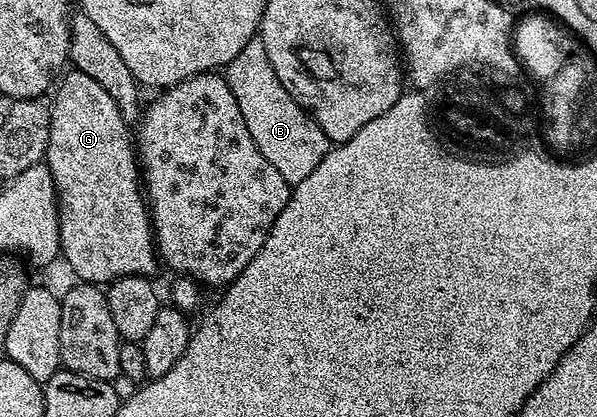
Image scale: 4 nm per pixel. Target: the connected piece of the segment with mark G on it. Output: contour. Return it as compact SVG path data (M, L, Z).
M74 68L68 69L67 75L64 73L58 79L57 88L59 91L55 94L55 102L50 103L51 123L49 124L49 140L47 141L47 153L45 155L45 165L55 181L55 200L59 203L59 249L61 251L62 261L67 261L71 265L74 276L81 282L94 282L96 284L110 284L117 281L118 278L125 276L141 276L142 278L154 275L155 269L160 269L161 259L157 253L157 247L151 229L151 220L149 217L149 207L145 201L144 191L141 189L141 170L137 165L137 150L133 145L133 134L129 131L129 123L125 121L113 97L96 80L87 76Z

